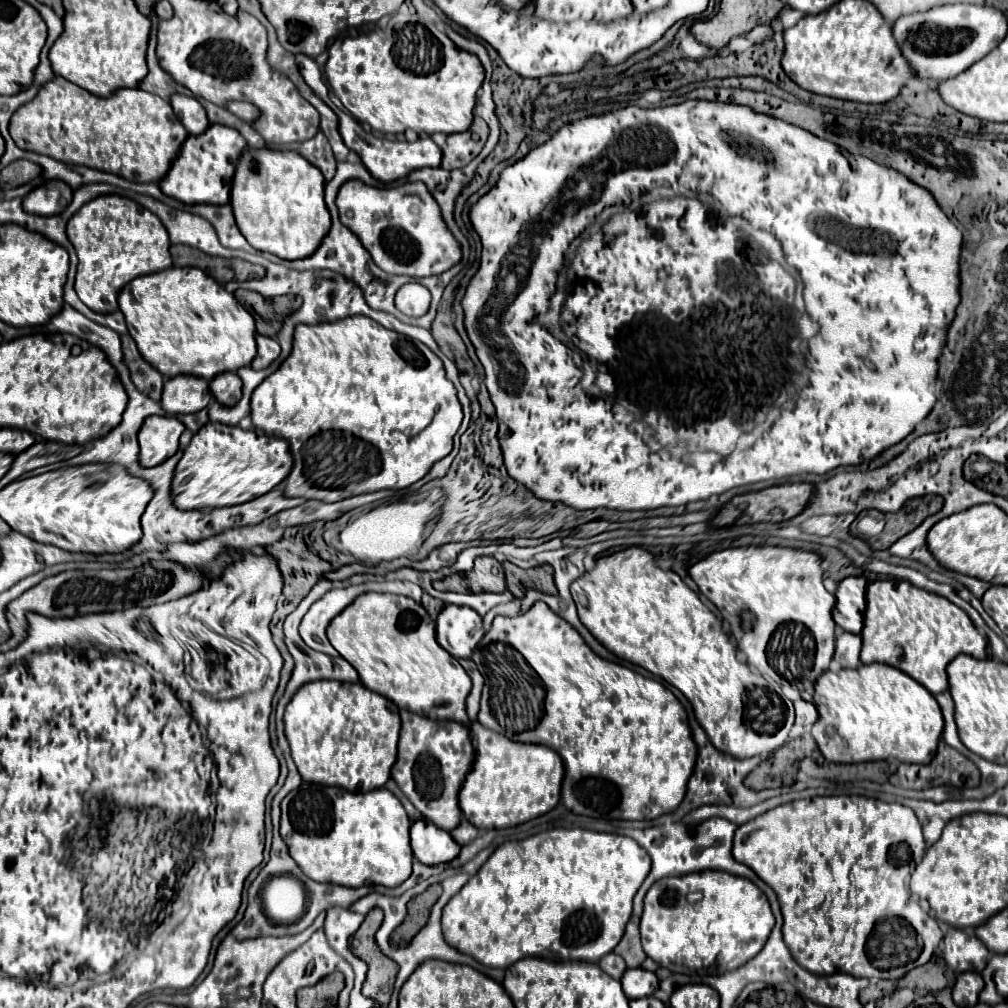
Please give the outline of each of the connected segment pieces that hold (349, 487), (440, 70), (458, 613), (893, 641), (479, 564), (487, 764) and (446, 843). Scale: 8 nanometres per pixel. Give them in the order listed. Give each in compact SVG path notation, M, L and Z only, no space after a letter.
M354 316L354 318L344 318L338 322L322 322L318 326L300 324L294 332L292 354L282 362L282 366L274 374L270 374L266 378L266 382L262 382L262 386L258 386L258 390L254 390L252 402L250 402L250 418L252 418L254 428L266 432L268 436L274 434L290 444L294 466L292 466L288 478L284 480L286 496L298 496L298 498L306 498L306 500L314 498L314 500L322 500L322 502L338 502L338 500L344 500L344 498L350 498L350 496L356 496L362 492L376 492L376 490L384 490L384 488L392 488L392 490L408 488L410 484L424 478L434 462L438 462L450 454L452 438L462 424L462 406L456 398L456 390L454 390L452 382L446 380L442 360L426 344L414 342L412 338L408 338L404 334L388 330L388 328L380 326L378 322L374 322L372 318Z
M394 14L384 28L374 28L356 38L336 38L328 48L328 62L324 66L326 80L344 108L360 122L370 124L382 134L404 134L408 128L422 134L454 134L464 132L472 124L472 110L476 92L484 82L484 70L478 56L458 48L434 24L422 22L416 14Z
M444 606L436 618L436 640L454 658L470 658L482 636L482 618L472 608Z
M876 580L866 590L866 614L862 628L862 664L882 662L910 674L932 694L948 688L946 666L958 654L986 658L986 640L974 628L968 614L934 592L916 588L904 580Z
M492 556L478 558L469 572L451 574L432 585L438 591L454 593L498 593L507 588L502 564Z
M478 722L470 726L474 746L474 764L460 788L460 808L468 822L476 828L510 828L550 812L560 800L560 784L564 776L562 758L542 744L518 744L482 728Z
M418 820L412 824L410 844L414 856L422 864L430 864L430 866L450 862L460 852L458 842L454 842L454 838L446 830L434 826L428 820Z

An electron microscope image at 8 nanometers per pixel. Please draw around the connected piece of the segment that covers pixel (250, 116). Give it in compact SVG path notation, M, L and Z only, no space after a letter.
M244 100L228 102L228 110L230 110L232 114L236 114L238 118L246 120L246 122L254 122L254 120L258 120L258 118L260 118L260 110L258 110L254 104L244 102Z

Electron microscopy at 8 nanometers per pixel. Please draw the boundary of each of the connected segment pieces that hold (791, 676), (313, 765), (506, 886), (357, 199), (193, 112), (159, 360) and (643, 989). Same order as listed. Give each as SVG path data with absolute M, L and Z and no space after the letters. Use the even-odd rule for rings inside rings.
M742 546L714 552L696 562L688 572L700 592L720 610L730 624L738 648L746 654L746 662L762 676L772 678L780 686L812 692L816 678L826 672L835 651L835 627L832 620L834 596L822 586L822 558L816 552L782 546ZM748 610L754 620L750 628L742 628L742 612Z
M316 680L288 702L284 712L284 732L292 760L306 782L340 786L350 792L370 792L382 788L396 762L400 730L398 706L366 686Z
M554 828L554 830L534 834L530 838L524 838L524 840L504 842L502 846L498 846L492 852L492 856L484 862L484 866L462 886L462 890L444 906L442 932L450 946L454 946L456 950L460 950L464 954L470 954L480 964L492 966L492 968L506 968L506 966L510 966L522 958L528 958L528 956L546 958L546 960L584 960L584 962L596 964L604 954L612 952L614 946L620 942L624 928L632 914L632 898L634 898L638 886L644 882L648 872L650 872L650 856L646 854L646 850L642 850L642 846L638 846L632 838L618 836L618 834L592 832L592 830L584 830L584 828L570 828L570 830Z
M346 182L338 190L336 206L340 222L366 246L374 264L388 274L424 278L442 274L460 260L460 246L446 228L436 200L422 182L406 182L394 188L376 188L364 182Z
M176 94L176 96L172 96L170 104L172 104L174 114L178 116L178 120L188 130L188 134L202 134L208 128L210 122L206 118L206 112L204 112L202 104L196 98Z
M172 266L162 272L138 276L134 282L122 288L118 304L142 358L168 378L178 374L192 374L212 380L216 374L236 372L238 368L248 366L256 356L256 324L252 314L234 298L234 294L226 292L224 286L220 286L200 268Z
M632 968L626 970L626 974L622 976L622 988L628 1000L634 998L644 998L644 996L652 996L658 990L658 978L654 972L644 970L644 968Z

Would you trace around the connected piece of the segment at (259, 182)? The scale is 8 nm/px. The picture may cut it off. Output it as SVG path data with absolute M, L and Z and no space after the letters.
M246 146L232 178L230 206L248 244L284 260L308 258L330 230L322 172L294 150Z

